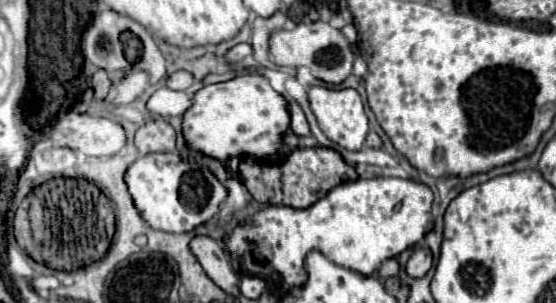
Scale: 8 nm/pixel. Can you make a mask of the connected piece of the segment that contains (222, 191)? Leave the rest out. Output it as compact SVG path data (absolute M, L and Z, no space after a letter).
M148 153L140 157L128 169L126 183L144 221L168 233L186 233L210 223L228 195L226 185L206 165L184 161L176 153Z

